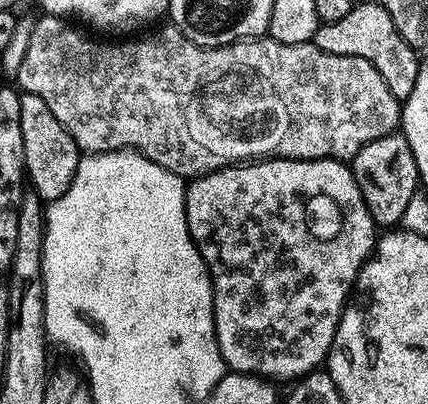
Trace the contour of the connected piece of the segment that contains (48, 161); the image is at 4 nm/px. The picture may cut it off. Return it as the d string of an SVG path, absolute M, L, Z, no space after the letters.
M23 93L20 94L19 104L21 105L21 141L26 182L40 200L50 201L61 197L67 192L77 173L77 165L81 158L79 146L73 141L65 125L61 125L61 121L53 117L49 105L45 105L41 97Z

